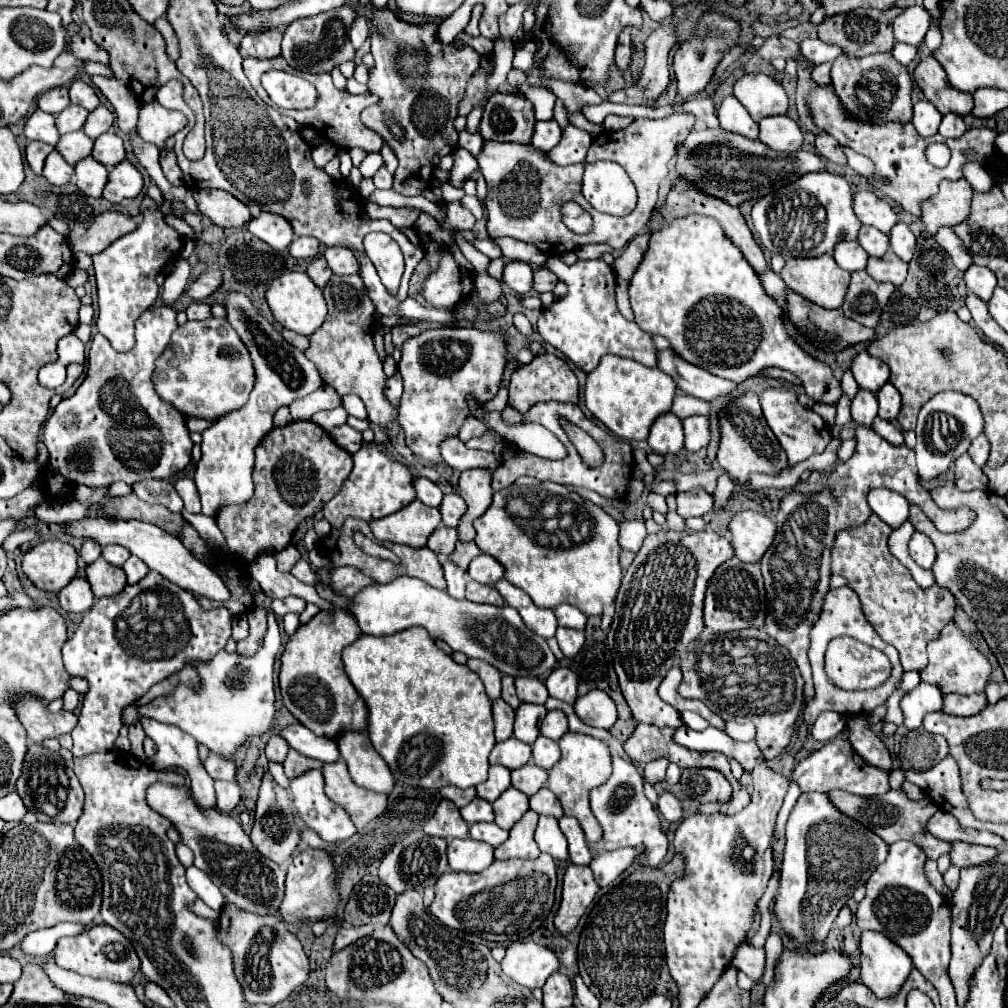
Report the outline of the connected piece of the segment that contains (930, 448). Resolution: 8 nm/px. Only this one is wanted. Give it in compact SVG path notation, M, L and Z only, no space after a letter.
M942 391L928 399L920 413L918 413L918 425L916 425L916 463L918 463L918 477L920 481L928 483L942 475L952 461L956 461L962 453L968 451L972 439L980 435L984 429L984 419L978 409L978 403L958 391Z

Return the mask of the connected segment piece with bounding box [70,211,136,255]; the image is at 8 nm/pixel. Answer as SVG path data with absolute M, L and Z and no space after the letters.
M106 211L96 217L92 227L82 237L70 237L70 245L74 251L84 251L94 255L104 251L116 239L132 233L136 229L136 221L120 211Z

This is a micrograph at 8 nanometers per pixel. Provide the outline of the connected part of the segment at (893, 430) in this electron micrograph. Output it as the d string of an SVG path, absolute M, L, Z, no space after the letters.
M878 417L878 421L874 423L874 431L876 431L880 437L884 437L888 443L892 443L892 445L904 445L904 435L902 435L902 431L900 431L894 423L882 421L882 419Z

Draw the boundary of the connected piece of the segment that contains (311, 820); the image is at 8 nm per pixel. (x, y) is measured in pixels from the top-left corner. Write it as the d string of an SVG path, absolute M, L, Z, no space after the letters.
M310 771L292 779L290 795L302 821L324 841L346 841L356 833L354 825L350 825L350 817L346 817L346 811L324 795L320 771Z

